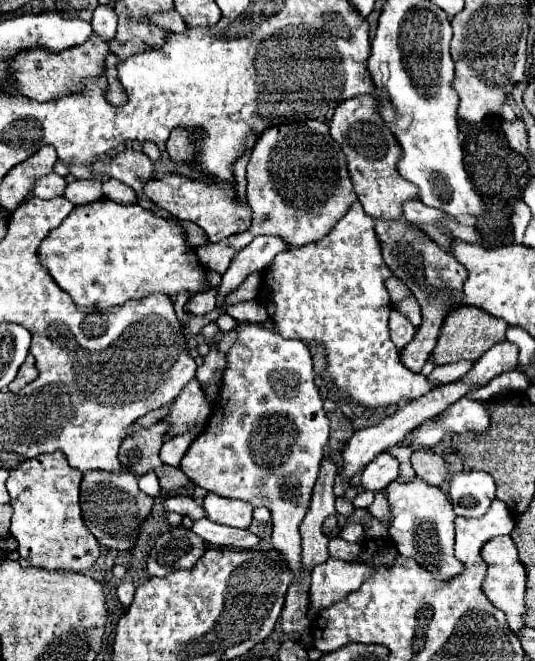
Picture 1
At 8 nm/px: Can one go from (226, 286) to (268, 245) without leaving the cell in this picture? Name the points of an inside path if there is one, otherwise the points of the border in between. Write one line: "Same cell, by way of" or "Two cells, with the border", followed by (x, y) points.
Same cell, by way of (248, 258), (259, 257)

